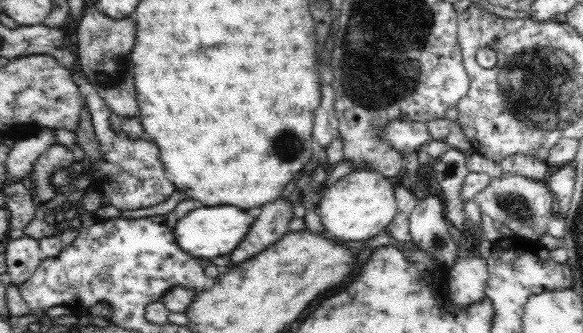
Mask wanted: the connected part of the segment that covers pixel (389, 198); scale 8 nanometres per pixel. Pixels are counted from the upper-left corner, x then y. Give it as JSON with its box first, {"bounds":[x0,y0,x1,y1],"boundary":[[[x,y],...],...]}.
{"bounds":[316,170,397,242],"boundary":[[[369,170],[353,171],[331,184],[316,210],[325,227],[325,234],[341,242],[363,242],[385,231],[397,211],[395,184],[395,181]]]}

